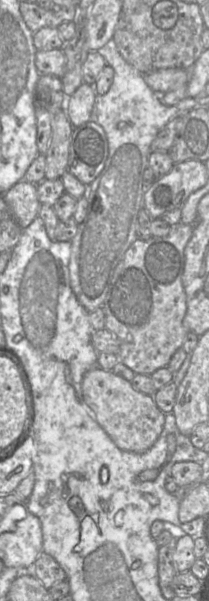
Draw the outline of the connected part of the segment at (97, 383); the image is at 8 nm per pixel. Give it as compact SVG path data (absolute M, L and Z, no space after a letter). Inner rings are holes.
M99 366L90 368L83 376L81 392L95 420L119 449L143 453L159 438L165 423L165 413L158 408L153 395L137 391L130 381L112 370L104 370Z

